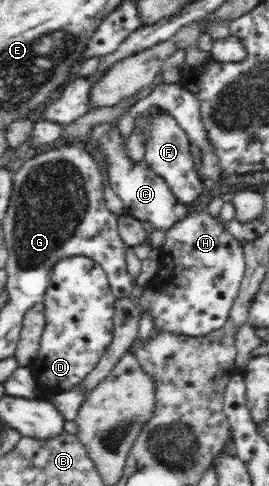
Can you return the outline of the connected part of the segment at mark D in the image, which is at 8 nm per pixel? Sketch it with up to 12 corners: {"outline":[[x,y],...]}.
{"outline":[[87,255],[62,258],[42,300],[32,378],[79,386],[114,337],[116,296]]}

